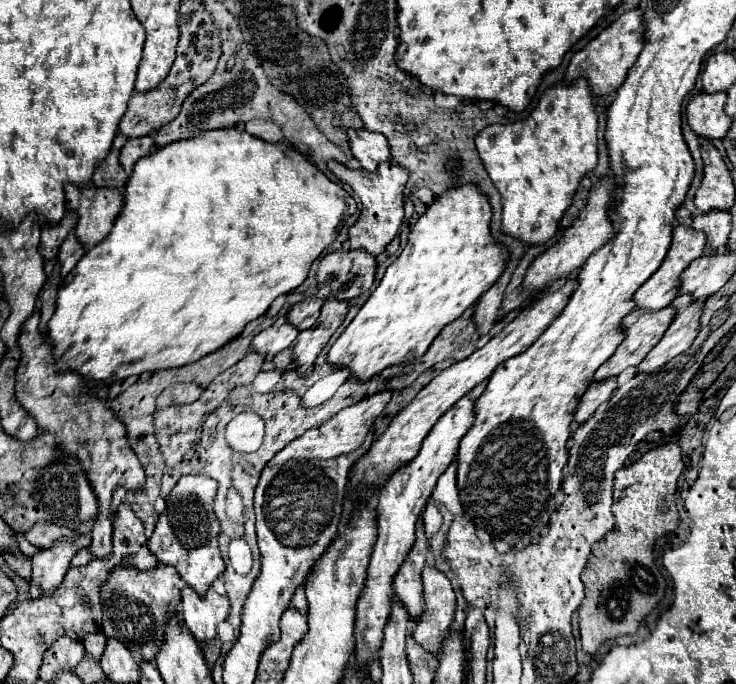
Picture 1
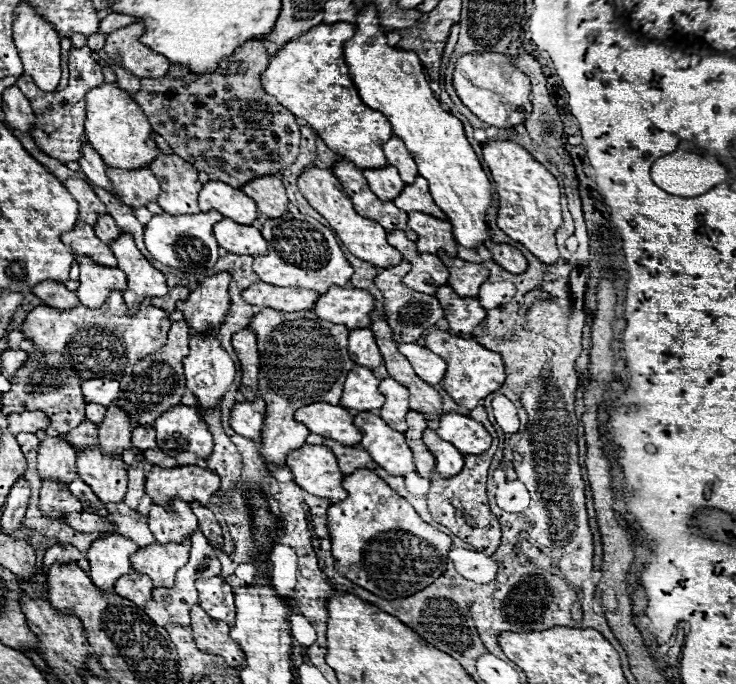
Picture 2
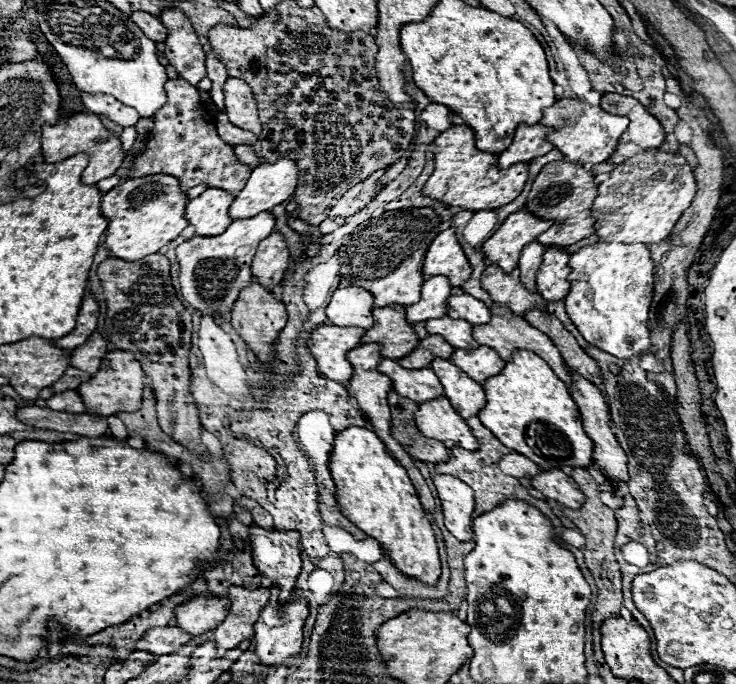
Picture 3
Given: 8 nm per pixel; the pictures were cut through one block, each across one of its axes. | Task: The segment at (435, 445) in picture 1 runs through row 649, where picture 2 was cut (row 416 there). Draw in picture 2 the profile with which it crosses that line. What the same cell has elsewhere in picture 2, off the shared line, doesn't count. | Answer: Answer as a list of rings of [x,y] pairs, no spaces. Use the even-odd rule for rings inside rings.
[[[360,412],[354,418],[354,426],[362,432],[360,446],[388,474],[404,476],[414,470],[414,454],[408,448],[404,434],[392,430],[380,416]]]

